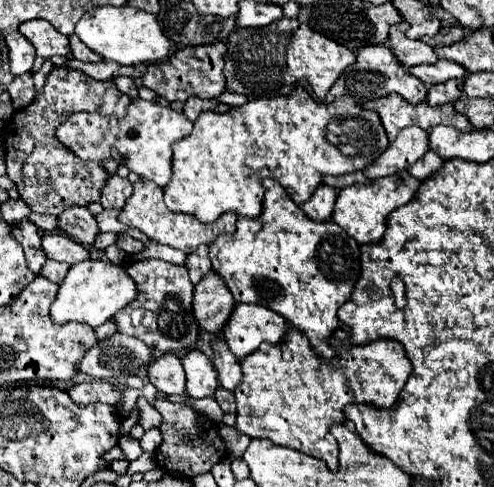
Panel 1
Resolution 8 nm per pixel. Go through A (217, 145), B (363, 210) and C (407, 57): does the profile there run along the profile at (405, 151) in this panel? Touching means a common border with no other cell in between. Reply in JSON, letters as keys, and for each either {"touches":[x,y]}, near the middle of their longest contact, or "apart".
{"A":{"touches":[376,158]},"B":{"touches":[385,176]},"C":"apart"}

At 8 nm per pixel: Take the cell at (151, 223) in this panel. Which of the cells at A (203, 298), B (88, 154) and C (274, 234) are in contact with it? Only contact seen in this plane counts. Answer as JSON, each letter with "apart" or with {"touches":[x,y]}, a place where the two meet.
{"A":"apart","B":{"touches":[152,181]},"C":{"touches":[213,239]}}

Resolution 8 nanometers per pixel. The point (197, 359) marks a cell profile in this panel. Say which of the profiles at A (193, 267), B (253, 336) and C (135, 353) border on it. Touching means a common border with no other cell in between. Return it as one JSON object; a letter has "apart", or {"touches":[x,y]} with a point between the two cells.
{"A":"apart","B":"apart","C":"apart"}

